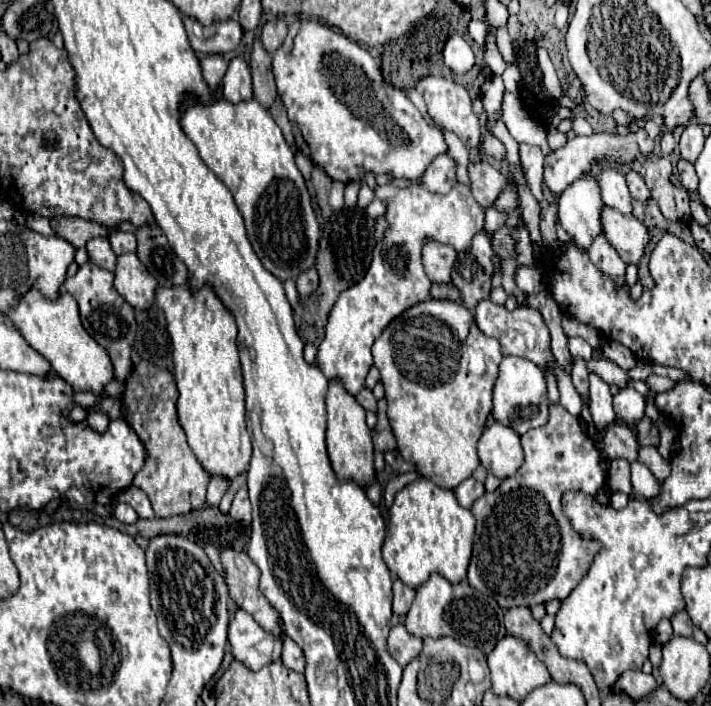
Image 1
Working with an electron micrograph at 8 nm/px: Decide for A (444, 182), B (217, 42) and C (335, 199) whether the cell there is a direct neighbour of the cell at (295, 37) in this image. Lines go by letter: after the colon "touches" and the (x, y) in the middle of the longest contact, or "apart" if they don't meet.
A: touches (431, 162)
B: apart
C: touches (339, 181)

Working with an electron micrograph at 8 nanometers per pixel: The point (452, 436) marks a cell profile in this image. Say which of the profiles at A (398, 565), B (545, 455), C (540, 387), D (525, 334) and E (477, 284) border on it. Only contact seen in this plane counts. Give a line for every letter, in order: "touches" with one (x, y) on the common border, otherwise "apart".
A: touches (436, 484)
B: apart
C: touches (493, 386)
D: touches (487, 334)
E: touches (466, 305)

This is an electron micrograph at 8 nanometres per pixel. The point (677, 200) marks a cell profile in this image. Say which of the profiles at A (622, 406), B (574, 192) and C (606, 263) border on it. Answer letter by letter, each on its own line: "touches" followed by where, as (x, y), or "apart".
A: apart
B: apart
C: apart

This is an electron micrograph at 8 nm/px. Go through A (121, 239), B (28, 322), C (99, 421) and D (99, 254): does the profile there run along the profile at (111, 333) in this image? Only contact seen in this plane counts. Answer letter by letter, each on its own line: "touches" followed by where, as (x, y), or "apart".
A: apart
B: touches (88, 333)
C: apart
D: touches (99, 266)

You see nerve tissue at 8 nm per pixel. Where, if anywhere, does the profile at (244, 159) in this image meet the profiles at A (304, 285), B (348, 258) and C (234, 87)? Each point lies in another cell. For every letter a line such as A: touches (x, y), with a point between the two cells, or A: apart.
A: touches (303, 272)
B: touches (317, 249)
C: touches (237, 102)

